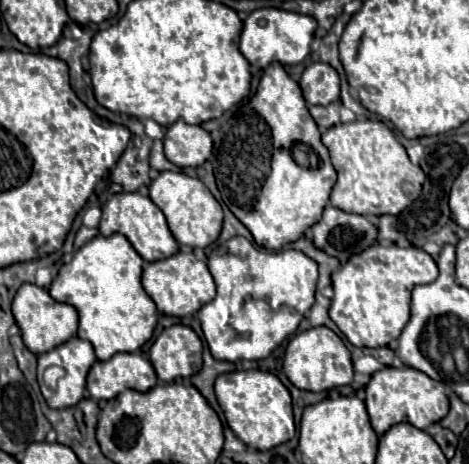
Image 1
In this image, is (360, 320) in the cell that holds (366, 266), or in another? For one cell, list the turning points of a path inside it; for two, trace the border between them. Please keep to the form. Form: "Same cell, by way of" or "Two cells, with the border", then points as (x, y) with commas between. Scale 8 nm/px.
Same cell, by way of (373, 287), (368, 321)

